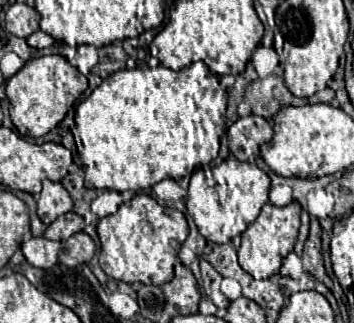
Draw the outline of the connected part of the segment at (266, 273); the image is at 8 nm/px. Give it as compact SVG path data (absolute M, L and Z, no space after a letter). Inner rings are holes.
M293 201L287 207L275 207L267 203L259 217L243 231L241 235L241 247L239 247L239 265L253 277L253 279L269 279L271 275L277 275L281 269L283 259L287 253L293 251L297 243L297 233L299 233L299 215L301 215L301 205Z

